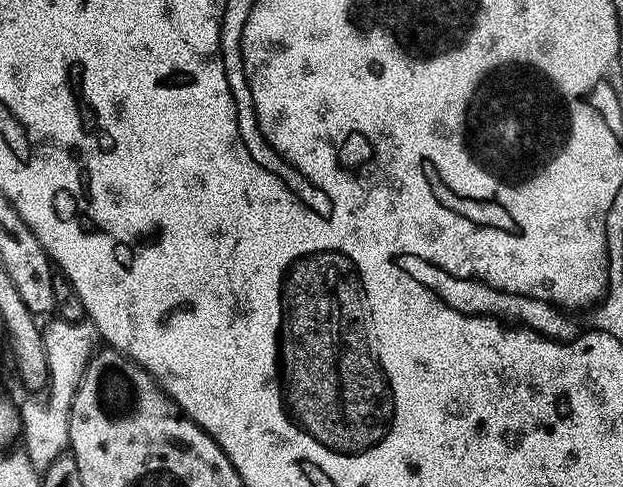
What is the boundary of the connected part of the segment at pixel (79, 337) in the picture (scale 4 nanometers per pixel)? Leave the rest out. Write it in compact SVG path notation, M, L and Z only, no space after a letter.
M54 318L48 326L45 325L43 330L43 342L45 343L46 365L49 367L50 379L45 396L45 401L40 401L40 396L27 395L23 403L20 402L19 422L21 430L21 442L23 441L23 452L26 454L30 462L33 463L37 471L47 470L50 463L68 450L70 441L68 439L69 419L71 418L72 400L76 397L76 391L79 390L81 379L84 377L84 371L87 370L91 356L95 352L98 340L98 333L94 324L90 320L81 322L67 322L58 318Z

